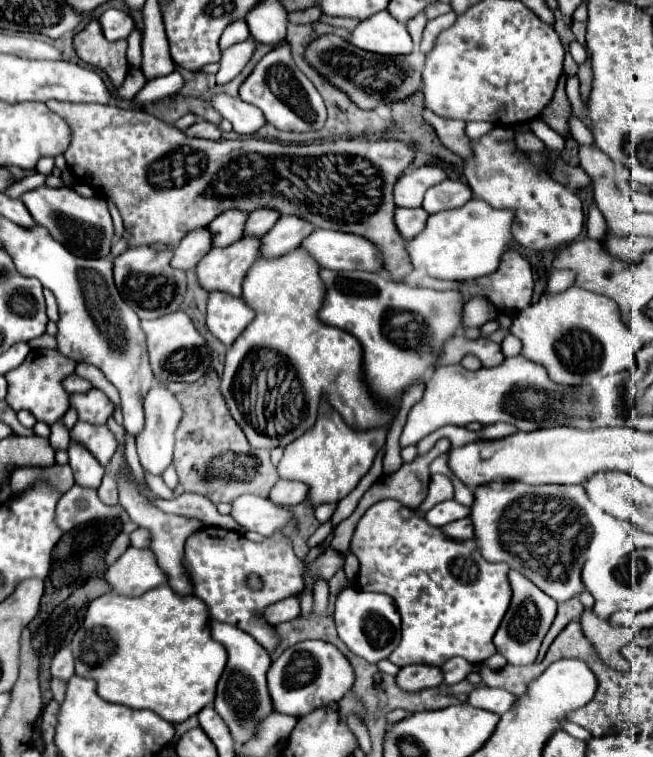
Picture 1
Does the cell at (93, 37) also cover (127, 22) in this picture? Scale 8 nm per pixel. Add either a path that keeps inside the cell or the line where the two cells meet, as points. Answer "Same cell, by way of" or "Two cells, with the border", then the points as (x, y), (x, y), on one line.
Two cells, with the border (99, 19), (100, 25), (102, 26), (102, 31), (104, 32), (104, 37), (106, 37), (108, 41), (114, 42), (122, 39), (126, 40)

